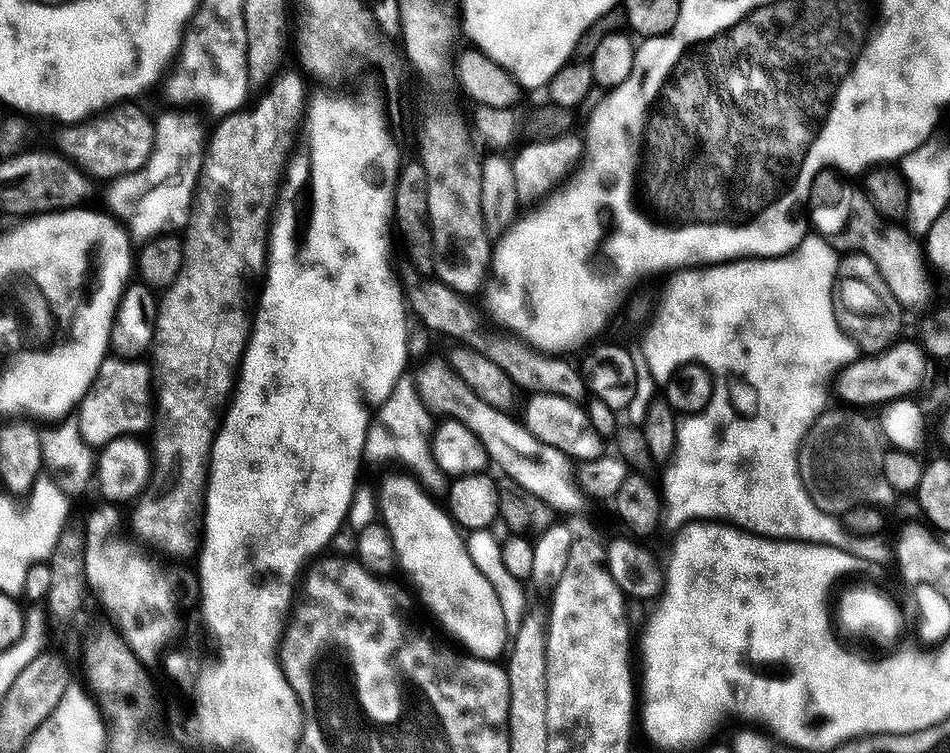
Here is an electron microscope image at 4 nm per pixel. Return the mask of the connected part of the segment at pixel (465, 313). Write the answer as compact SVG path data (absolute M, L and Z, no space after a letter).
M439 282L416 284L408 288L406 300L411 311L432 332L441 332L444 336L453 336L465 348L473 348L478 354L490 358L490 362L502 366L512 379L513 385L524 394L558 394L558 398L570 398L570 402L580 404L585 399L584 374L579 367L571 364L571 359L559 358L554 354L543 354L529 347L523 341L508 336L487 336L480 325L480 318L468 305L469 301L450 286Z

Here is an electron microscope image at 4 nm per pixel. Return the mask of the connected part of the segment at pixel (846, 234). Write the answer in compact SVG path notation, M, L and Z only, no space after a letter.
M832 170L820 172L812 183L812 195L810 197L810 224L819 235L823 236L837 253L847 254L850 252L861 252L866 258L870 258L870 262L874 262L874 266L878 266L878 274L882 274L882 278L886 282L886 286L890 290L893 298L899 302L901 309L920 308L923 304L928 304L932 300L932 280L928 277L929 265L926 263L926 252L915 235L907 227L901 226L899 223L889 222L881 215L879 209L868 199L867 192L863 187L847 184L843 175L837 174Z

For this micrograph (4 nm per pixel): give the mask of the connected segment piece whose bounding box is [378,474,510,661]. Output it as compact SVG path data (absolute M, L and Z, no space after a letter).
M403 475L386 477L380 484L380 492L378 488L378 516L392 539L395 563L408 575L409 582L416 587L421 602L432 611L433 618L461 644L457 645L465 653L491 661L503 657L509 647L510 637L507 634L507 623L503 621L502 607L498 604L493 587L471 561L465 537L456 521L441 505L439 508L435 504L437 501L415 479Z

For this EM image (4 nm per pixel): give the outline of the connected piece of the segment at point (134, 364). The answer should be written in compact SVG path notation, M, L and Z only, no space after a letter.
M106 358L102 362L94 382L74 412L74 421L81 438L96 450L119 436L147 433L153 419L154 381L149 365L140 360L119 358Z

